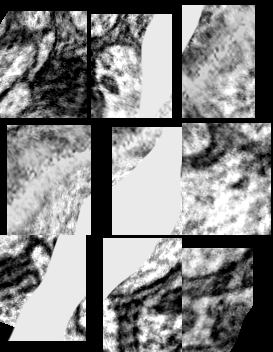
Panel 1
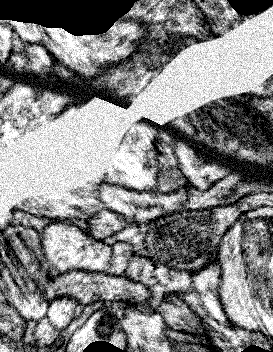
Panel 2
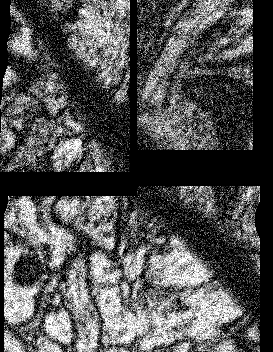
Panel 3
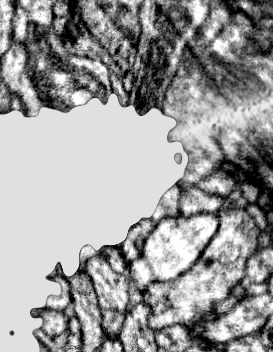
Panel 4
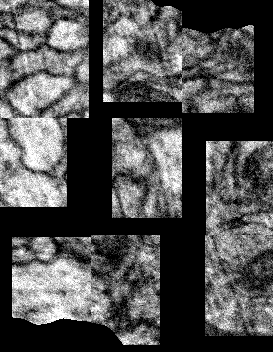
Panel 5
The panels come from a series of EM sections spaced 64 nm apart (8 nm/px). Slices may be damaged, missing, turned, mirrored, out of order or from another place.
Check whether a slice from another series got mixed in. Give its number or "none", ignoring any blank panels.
1

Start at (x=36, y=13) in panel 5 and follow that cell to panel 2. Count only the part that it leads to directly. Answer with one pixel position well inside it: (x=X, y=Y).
(x=43, y=334)

